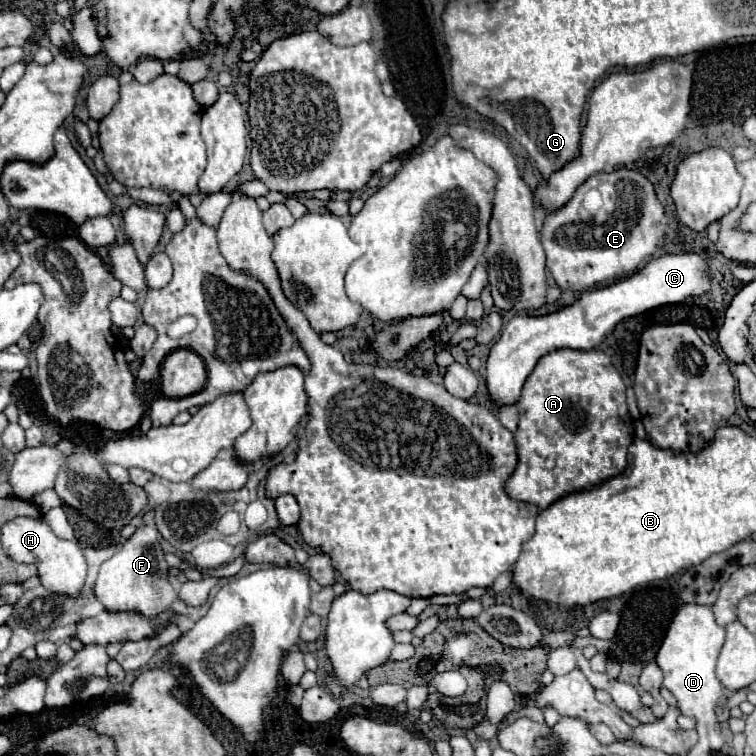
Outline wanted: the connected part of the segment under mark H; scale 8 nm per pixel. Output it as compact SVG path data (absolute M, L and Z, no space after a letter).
M17 517L9 523L3 525L1 529L1 543L5 553L19 561L19 563L33 563L39 569L39 579L43 587L49 593L63 593L65 597L79 597L79 593L85 587L85 575L87 575L87 563L83 557L83 551L77 543L73 541L63 541L57 539L43 517L39 519L27 519L27 517Z

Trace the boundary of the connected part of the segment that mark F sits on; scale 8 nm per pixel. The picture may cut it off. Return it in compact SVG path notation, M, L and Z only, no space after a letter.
M153 513L145 515L145 527L125 541L125 545L99 569L95 583L95 597L109 613L143 613L145 617L157 617L171 609L177 593L169 581L169 565L159 545L159 533L155 529Z

